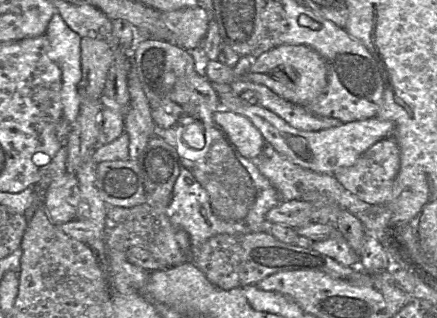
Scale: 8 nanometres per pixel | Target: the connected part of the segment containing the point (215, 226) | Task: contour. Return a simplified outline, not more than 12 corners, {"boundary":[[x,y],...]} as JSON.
{"boundary":[[183,105],[157,133],[180,166],[170,221],[193,251],[268,230],[280,202],[254,161]]}

